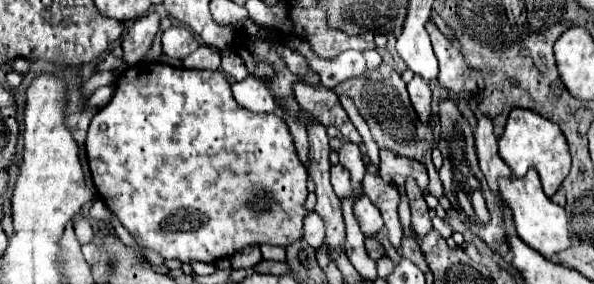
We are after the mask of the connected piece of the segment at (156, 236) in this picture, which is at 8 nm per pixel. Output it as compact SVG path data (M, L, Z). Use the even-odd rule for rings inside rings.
M137 63L129 69L125 69L117 81L113 99L91 119L89 135L85 141L87 147L87 161L91 167L93 183L97 187L99 197L105 201L109 211L117 215L117 219L125 225L125 229L137 237L139 245L147 245L155 249L163 259L175 259L181 263L191 261L219 261L225 257L231 257L235 251L249 247L249 245L291 245L303 235L303 219L307 215L305 211L305 199L307 199L307 187L301 189L301 183L307 183L307 171L301 165L293 137L289 133L289 125L283 117L275 113L251 113L245 111L231 95L231 85L227 77L221 71L201 71L201 69L185 69L185 67L171 67L165 63ZM101 123L107 125L107 131L101 131Z

